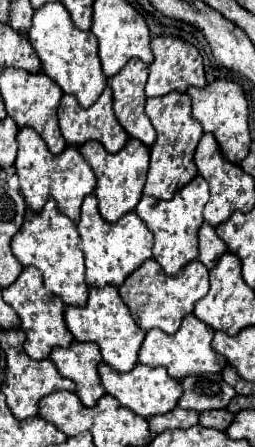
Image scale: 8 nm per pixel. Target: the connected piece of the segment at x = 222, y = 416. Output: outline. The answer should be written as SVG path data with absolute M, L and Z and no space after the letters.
M205 410L199 414L199 424L205 428L225 430L233 420L233 414L227 410Z

